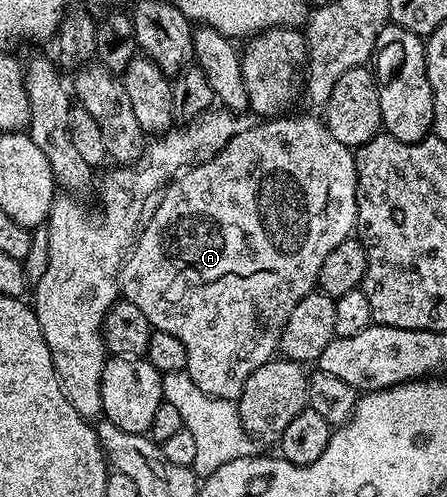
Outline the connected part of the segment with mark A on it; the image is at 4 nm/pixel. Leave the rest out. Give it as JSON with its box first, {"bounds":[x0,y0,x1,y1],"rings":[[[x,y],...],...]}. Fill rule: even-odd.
{"bounds":[119,115,357,401],"rings":[[[291,115],[255,122],[259,124],[252,123],[245,131],[236,134],[212,160],[180,172],[158,197],[154,205],[155,213],[153,208],[149,219],[142,225],[135,247],[127,253],[123,269],[119,272],[122,299],[133,302],[133,306],[137,306],[137,310],[141,310],[145,318],[149,318],[154,331],[173,334],[173,338],[185,345],[186,372],[193,378],[193,382],[197,382],[199,389],[205,390],[205,394],[213,398],[238,401],[245,382],[249,382],[249,374],[253,374],[257,366],[265,366],[279,352],[279,339],[293,306],[297,306],[301,298],[316,291],[321,274],[321,262],[325,262],[325,257],[355,232],[357,170],[354,151],[337,142],[337,138],[329,134],[322,119]]]}

